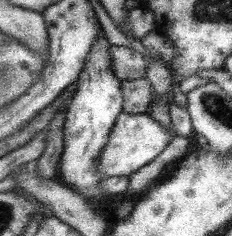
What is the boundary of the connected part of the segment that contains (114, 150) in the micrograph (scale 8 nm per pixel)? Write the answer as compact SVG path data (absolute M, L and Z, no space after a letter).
M122 112L118 118L115 118L115 124L110 134L107 134L107 143L99 152L99 158L93 169L97 175L101 175L101 178L129 176L141 166L147 165L147 162L153 161L167 146L167 142L173 138L173 133L169 133L159 121L155 121L155 118L149 114Z

